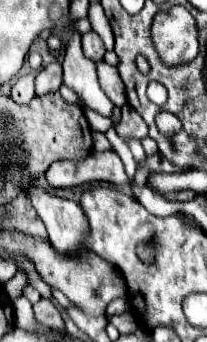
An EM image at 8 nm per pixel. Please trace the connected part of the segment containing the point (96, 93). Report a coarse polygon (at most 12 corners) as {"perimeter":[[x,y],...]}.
{"perimeter":[[80,35],[66,43],[63,84],[84,109],[110,115],[96,63],[82,53]]}

